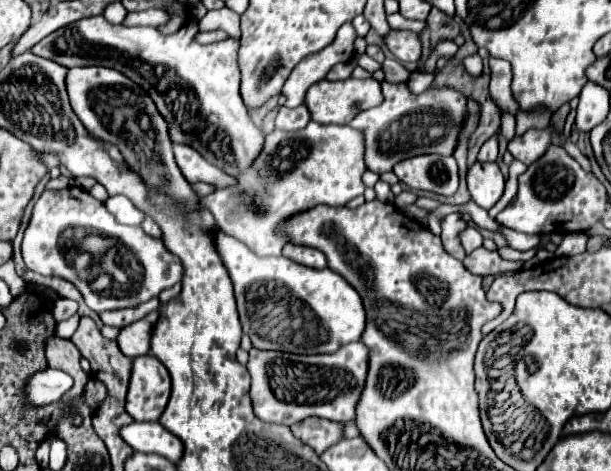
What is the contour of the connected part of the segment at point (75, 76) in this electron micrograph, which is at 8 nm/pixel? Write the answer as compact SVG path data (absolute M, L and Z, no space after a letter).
M88 65L68 69L66 91L74 113L90 131L90 135L106 143L114 143L122 151L126 163L130 163L130 167L142 177L144 183L148 183L148 187L156 187L172 195L184 205L186 211L198 209L196 193L182 177L174 161L172 143L166 133L166 121L162 119L162 115L158 115L158 109L154 107L152 99L142 89L132 89L132 81L120 71Z

